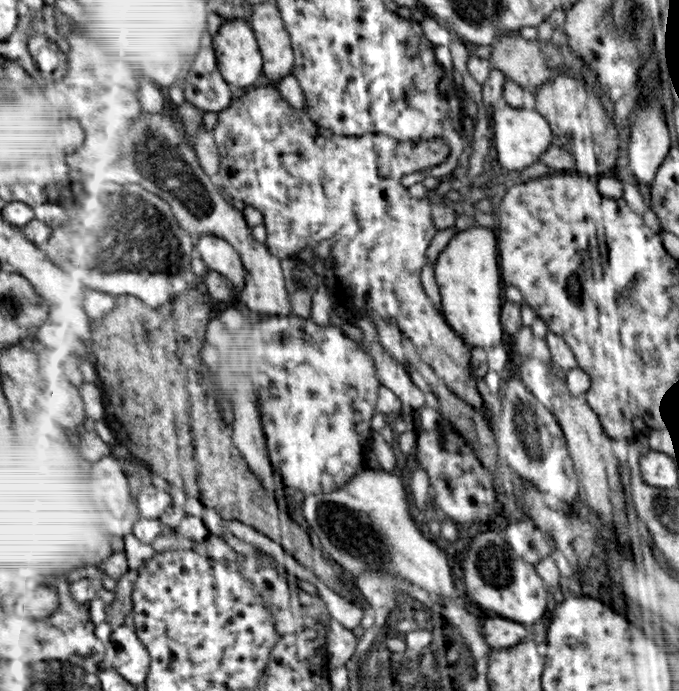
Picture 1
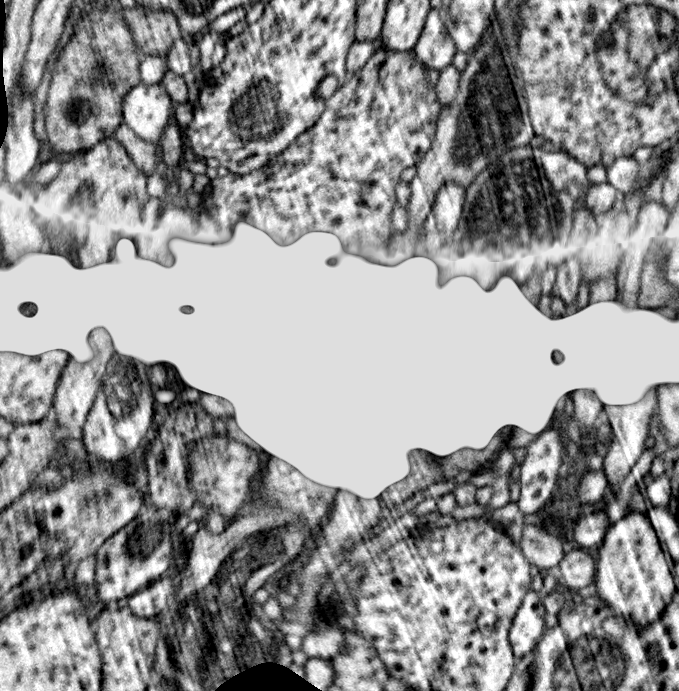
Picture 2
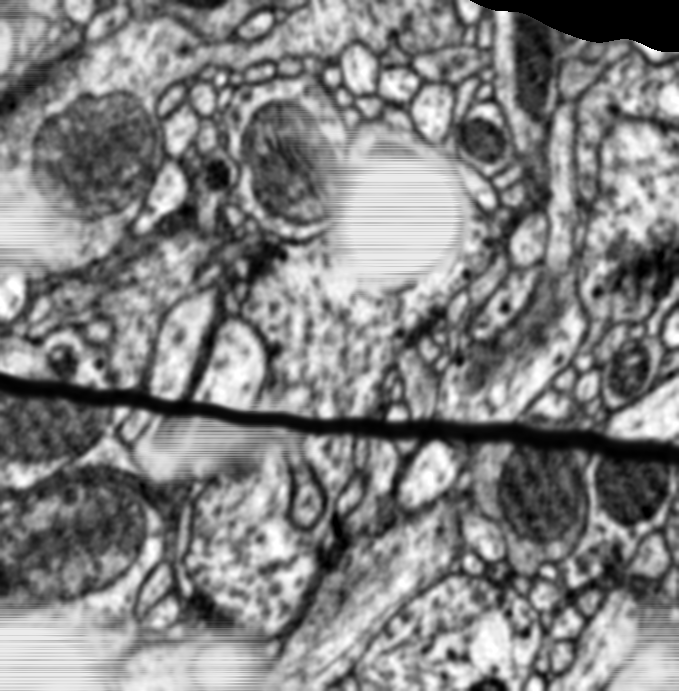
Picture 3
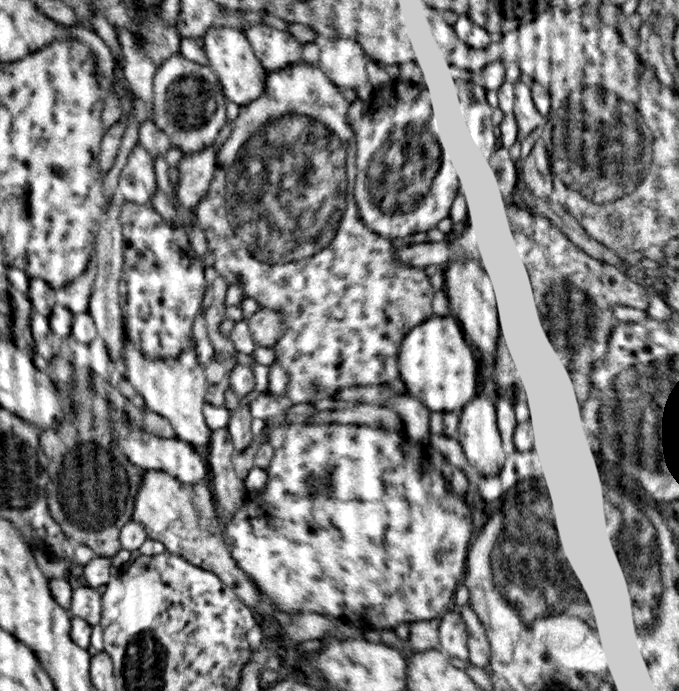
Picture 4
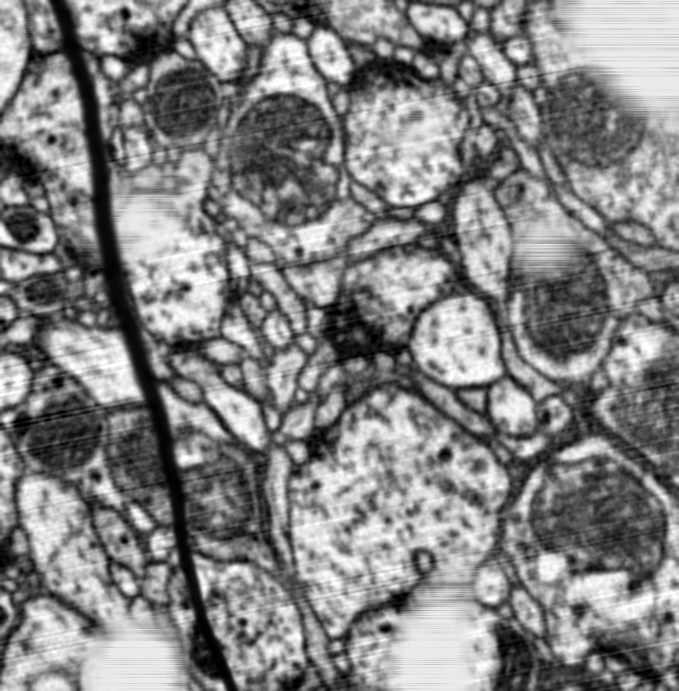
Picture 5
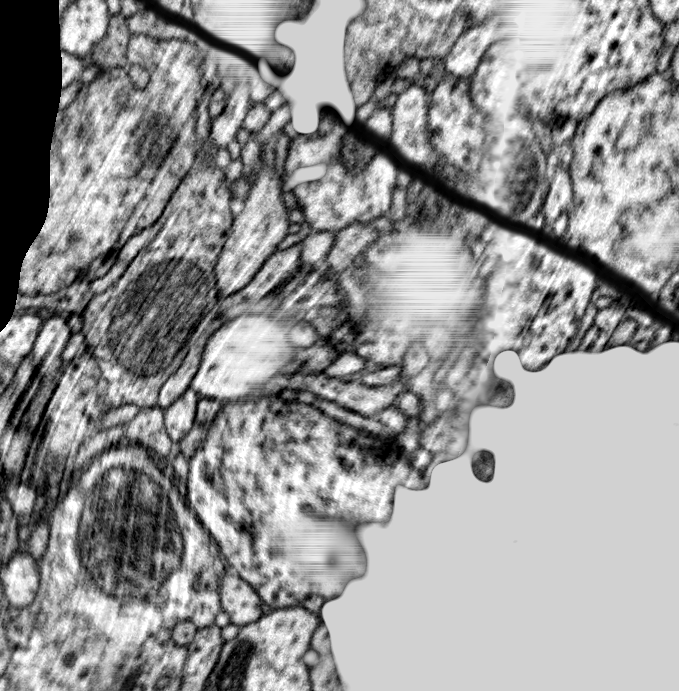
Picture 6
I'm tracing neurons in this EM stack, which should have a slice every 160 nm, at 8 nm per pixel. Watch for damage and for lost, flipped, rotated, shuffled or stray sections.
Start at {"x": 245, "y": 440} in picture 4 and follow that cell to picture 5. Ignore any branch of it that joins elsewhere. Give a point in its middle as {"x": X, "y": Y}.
{"x": 284, "y": 369}

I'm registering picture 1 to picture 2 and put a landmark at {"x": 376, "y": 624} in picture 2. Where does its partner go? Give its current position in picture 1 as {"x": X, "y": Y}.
{"x": 271, "y": 642}

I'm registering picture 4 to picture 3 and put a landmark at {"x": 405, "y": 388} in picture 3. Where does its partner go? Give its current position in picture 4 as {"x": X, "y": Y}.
{"x": 239, "y": 363}

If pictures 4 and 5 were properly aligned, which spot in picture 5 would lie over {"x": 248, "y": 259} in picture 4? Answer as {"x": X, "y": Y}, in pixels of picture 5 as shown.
{"x": 259, "y": 226}

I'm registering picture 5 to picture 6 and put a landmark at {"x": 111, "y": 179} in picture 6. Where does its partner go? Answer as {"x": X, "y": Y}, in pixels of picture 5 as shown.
{"x": 636, "y": 155}

